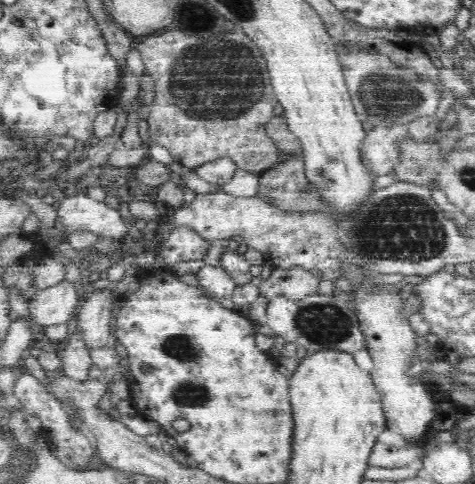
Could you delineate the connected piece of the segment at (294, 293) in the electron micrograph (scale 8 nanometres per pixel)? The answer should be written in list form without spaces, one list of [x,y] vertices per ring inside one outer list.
[[[293,266],[287,269],[276,267],[271,275],[258,286],[260,295],[271,301],[276,297],[300,300],[318,293],[320,273],[308,271],[304,267]]]

